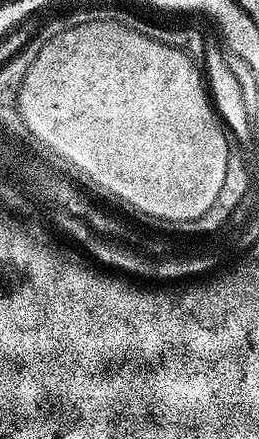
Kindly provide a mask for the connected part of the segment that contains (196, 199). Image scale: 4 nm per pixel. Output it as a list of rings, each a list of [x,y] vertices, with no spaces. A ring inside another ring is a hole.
[[[112,22],[82,24],[78,28],[68,29],[52,37],[52,41],[43,43],[37,48],[36,54],[29,60],[30,67],[25,68],[26,76],[23,83],[19,86],[17,100],[19,117],[31,136],[34,134],[48,150],[55,151],[60,158],[67,159],[76,170],[83,171],[103,192],[122,198],[135,209],[150,214],[154,218],[185,223],[189,219],[200,217],[208,213],[212,201],[216,201],[220,193],[220,185],[224,185],[224,173],[232,152],[232,147],[226,144],[226,135],[222,132],[217,117],[214,116],[214,107],[206,96],[202,75],[198,72],[197,65],[193,63],[195,60],[185,51],[150,39],[141,30],[133,31],[122,23]]]

